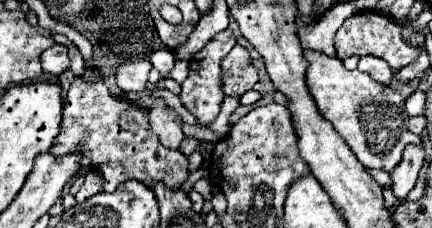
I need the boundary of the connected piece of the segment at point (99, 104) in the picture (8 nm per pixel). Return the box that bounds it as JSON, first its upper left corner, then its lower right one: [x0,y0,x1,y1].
[50,77,188,191]

